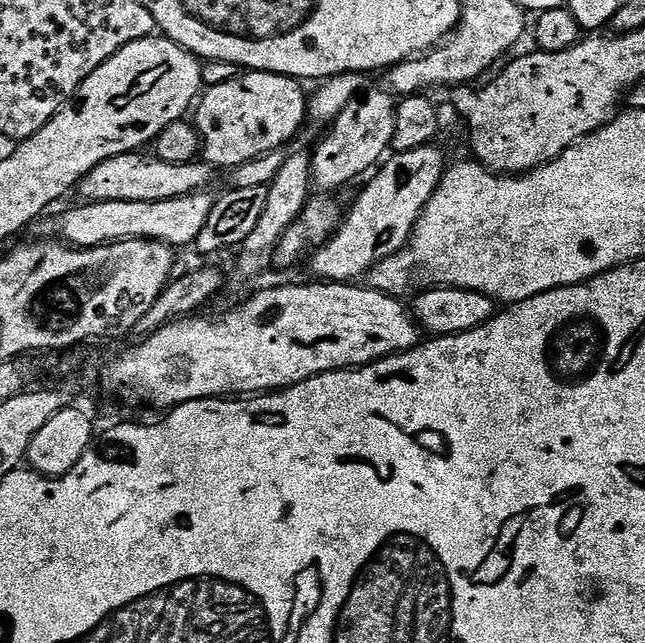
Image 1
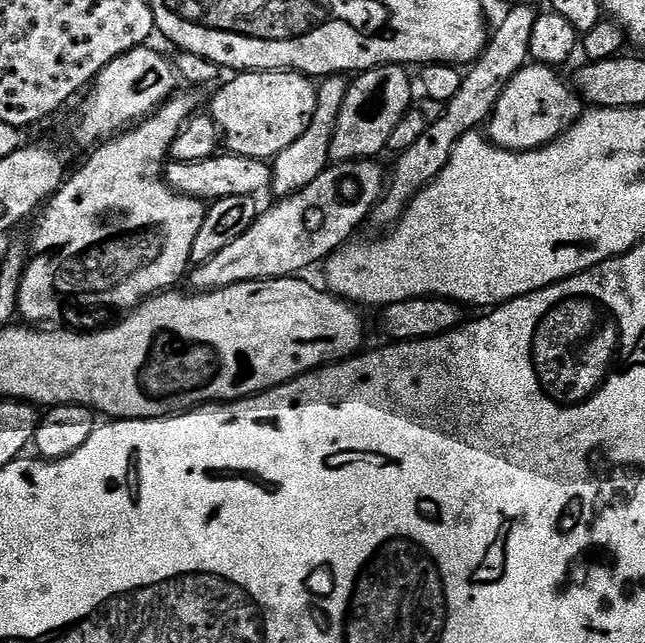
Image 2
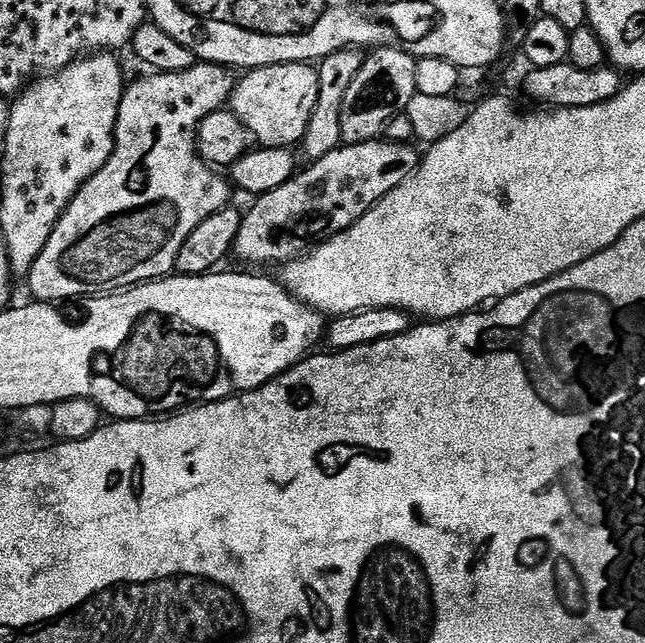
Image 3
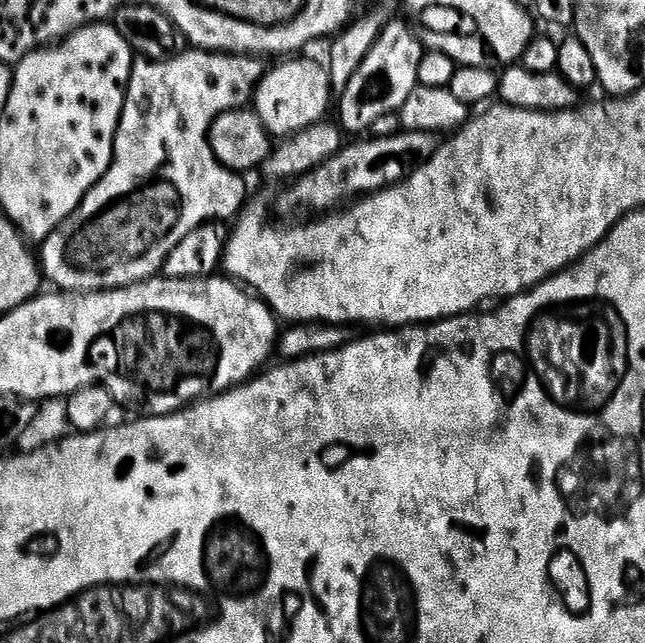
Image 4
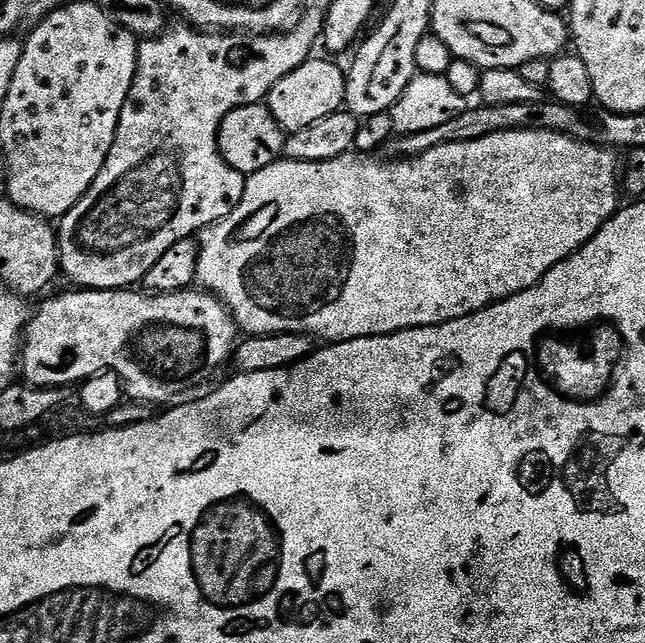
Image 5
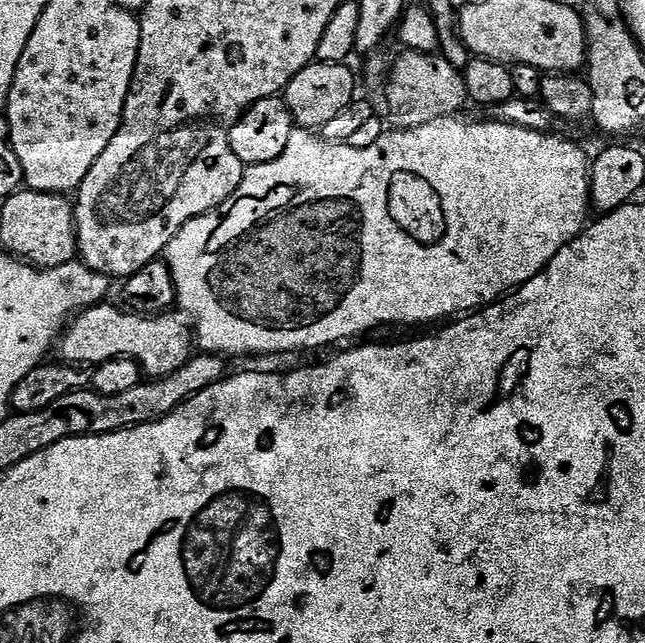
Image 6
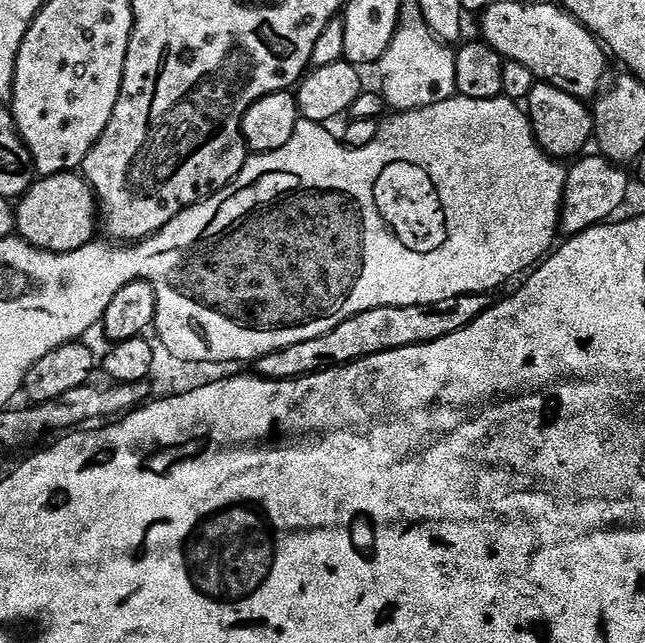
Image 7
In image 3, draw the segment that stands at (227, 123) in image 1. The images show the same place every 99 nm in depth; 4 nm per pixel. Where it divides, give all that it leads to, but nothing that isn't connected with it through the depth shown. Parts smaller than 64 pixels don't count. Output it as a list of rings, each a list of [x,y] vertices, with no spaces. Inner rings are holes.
[[[311,63],[271,64],[241,75],[232,89],[230,110],[244,124],[249,137],[266,148],[292,148],[303,141],[314,102],[318,102],[318,74]]]

